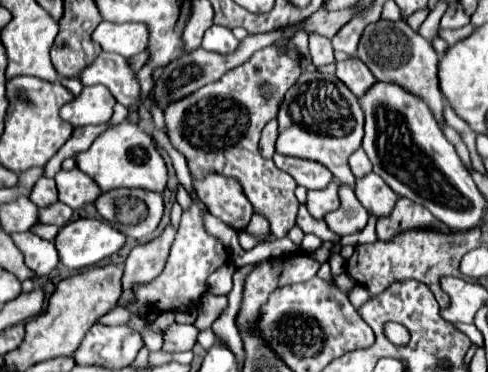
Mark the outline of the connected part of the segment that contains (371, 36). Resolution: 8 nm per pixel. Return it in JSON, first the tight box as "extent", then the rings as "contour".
{"extent":[357,18,447,128],"contour":[[[381,18],[381,20],[369,24],[363,30],[363,36],[359,40],[357,56],[361,62],[365,62],[365,66],[373,72],[373,76],[377,80],[401,84],[403,88],[407,88],[407,92],[413,92],[413,96],[421,96],[421,100],[425,100],[425,104],[429,104],[433,116],[439,120],[437,124],[441,128],[447,126],[445,118],[443,118],[443,94],[439,90],[437,68],[435,68],[435,60],[439,62],[439,56],[435,58],[435,50],[431,46],[431,42],[425,40],[413,28],[409,28],[409,24],[405,20],[391,22],[391,20]]]}

